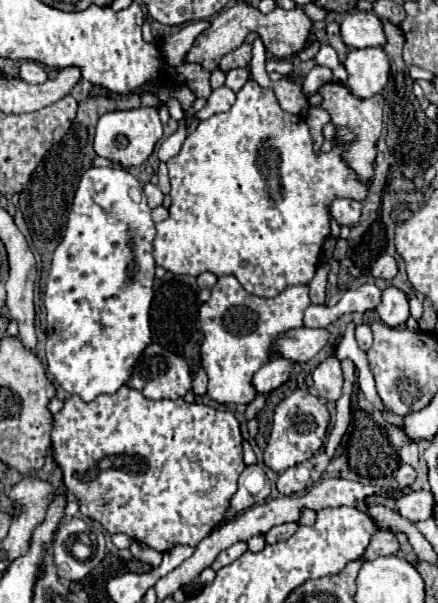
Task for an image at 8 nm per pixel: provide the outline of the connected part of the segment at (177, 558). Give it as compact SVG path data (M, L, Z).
M177 545L175 549L167 551L163 555L163 563L159 565L159 575L165 577L167 573L171 573L171 569L175 569L175 565L181 565L187 557L191 557L193 551L195 551L195 547L189 547L189 545Z

